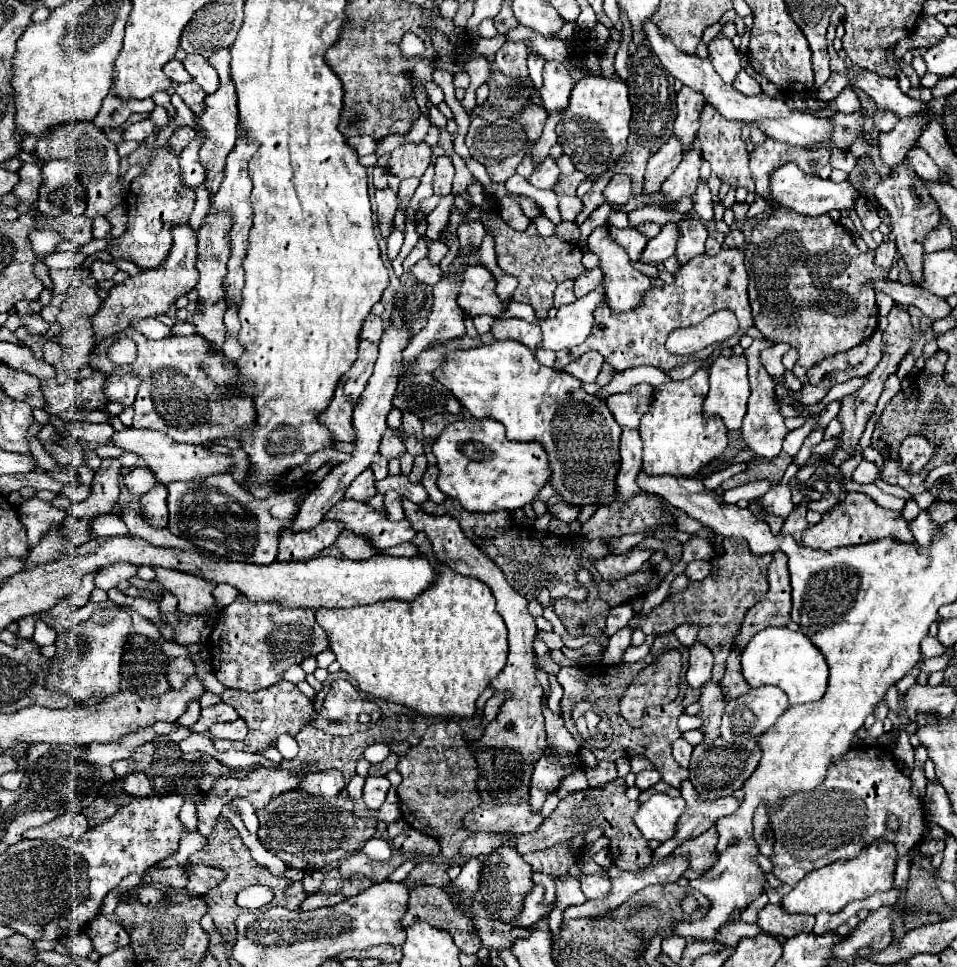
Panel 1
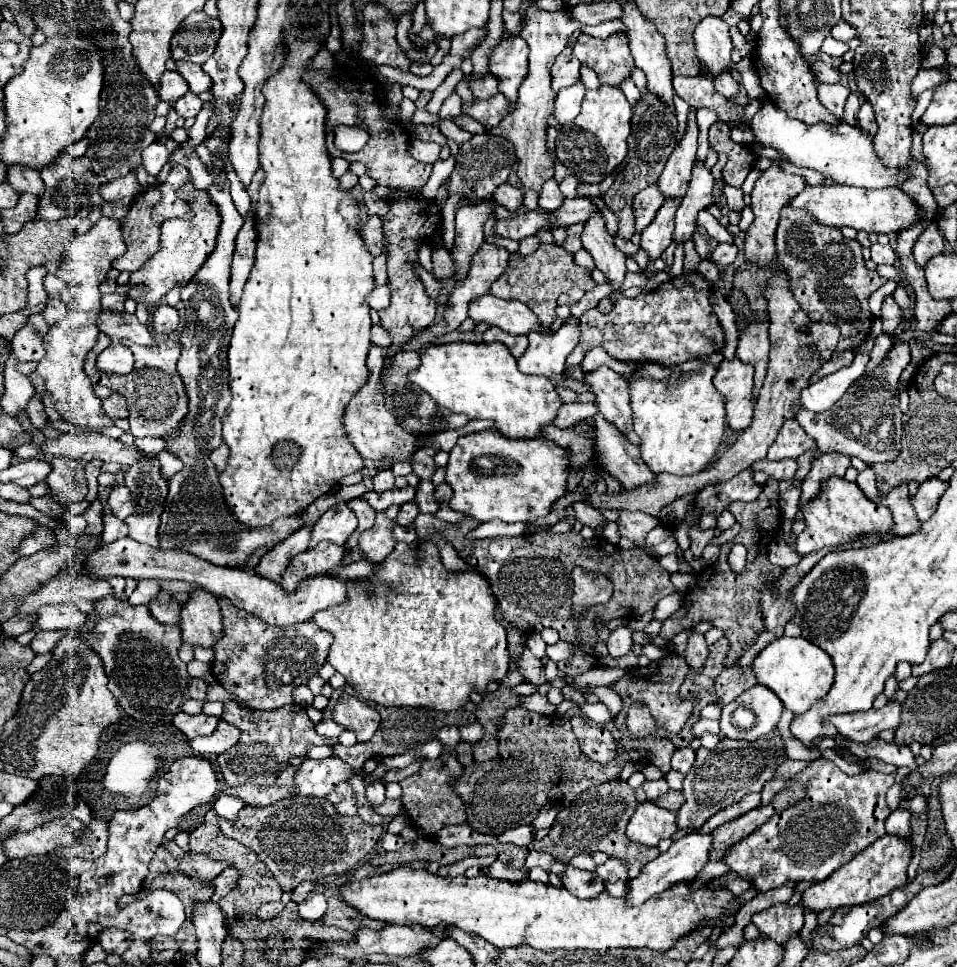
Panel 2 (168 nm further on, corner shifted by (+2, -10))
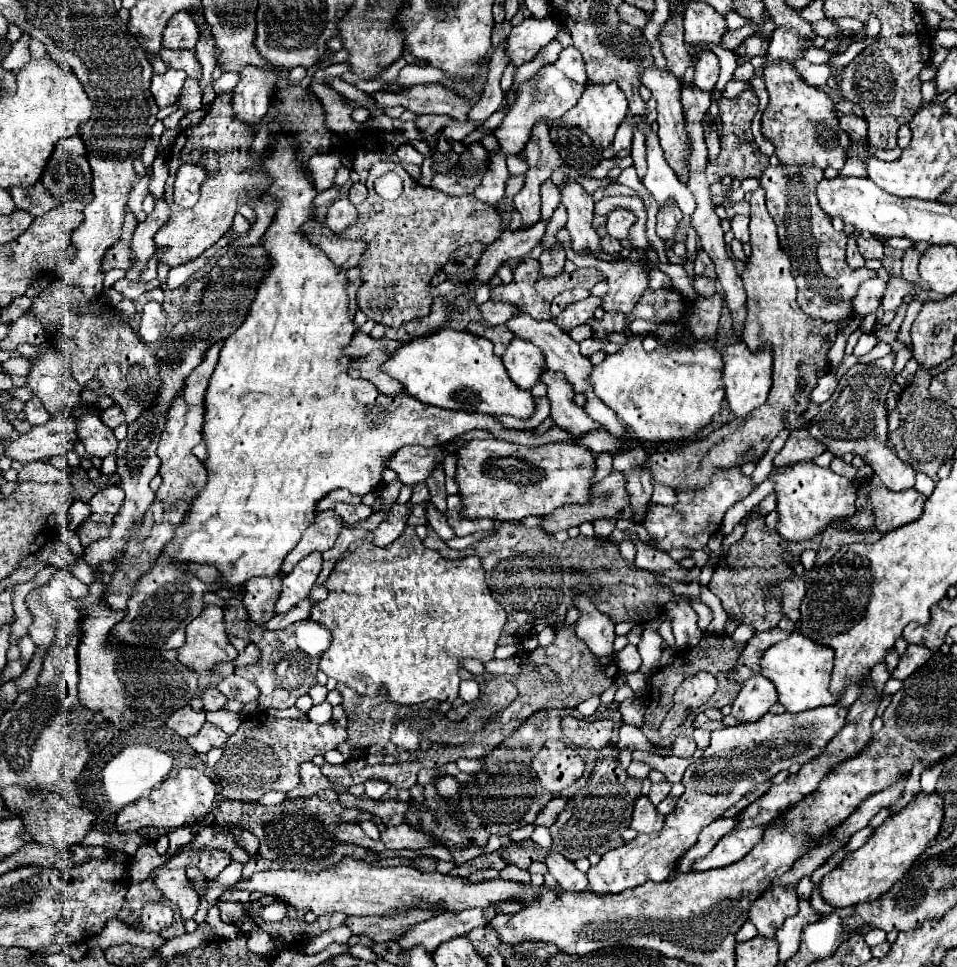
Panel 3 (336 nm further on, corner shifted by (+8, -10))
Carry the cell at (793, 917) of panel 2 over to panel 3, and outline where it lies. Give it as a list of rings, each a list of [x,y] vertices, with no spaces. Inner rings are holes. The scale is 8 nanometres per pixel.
[[[770,887],[750,907],[750,921],[758,933],[772,939],[788,917],[798,913],[798,897],[794,887]]]

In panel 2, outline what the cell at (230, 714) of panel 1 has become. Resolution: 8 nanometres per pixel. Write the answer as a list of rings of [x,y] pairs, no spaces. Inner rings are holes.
[[[176,713],[172,723],[188,737],[194,739],[198,735],[210,735],[216,729],[218,717],[206,717],[206,715],[186,715],[186,713]]]

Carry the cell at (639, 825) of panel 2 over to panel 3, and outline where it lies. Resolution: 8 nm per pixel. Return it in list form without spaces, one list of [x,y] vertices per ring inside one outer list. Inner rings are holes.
[[[640,795],[634,805],[630,827],[638,833],[658,833],[664,827],[664,815],[656,811],[656,807],[650,803],[646,795]]]

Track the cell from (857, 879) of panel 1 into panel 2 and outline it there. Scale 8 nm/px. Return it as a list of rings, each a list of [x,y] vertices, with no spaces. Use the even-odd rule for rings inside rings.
[[[886,833],[884,837],[876,839],[876,843],[872,843],[872,847],[866,847],[864,851],[860,851],[860,855],[856,855],[856,859],[852,859],[850,863],[846,863],[844,867],[834,871],[828,879],[806,889],[804,897],[802,897],[802,907],[808,907],[812,911],[824,911],[824,909],[838,909],[844,905],[862,905],[862,903],[874,901],[882,895],[888,895],[894,889],[906,887],[906,883],[908,883],[906,871],[912,861],[912,855],[914,855],[912,837],[906,839],[906,837]]]

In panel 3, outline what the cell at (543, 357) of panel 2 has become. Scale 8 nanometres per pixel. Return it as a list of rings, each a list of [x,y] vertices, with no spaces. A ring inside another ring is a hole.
[[[520,337],[512,339],[502,361],[506,371],[510,371],[510,379],[522,389],[532,389],[540,381],[542,371],[546,367],[542,351],[538,351],[534,343],[526,343]]]

